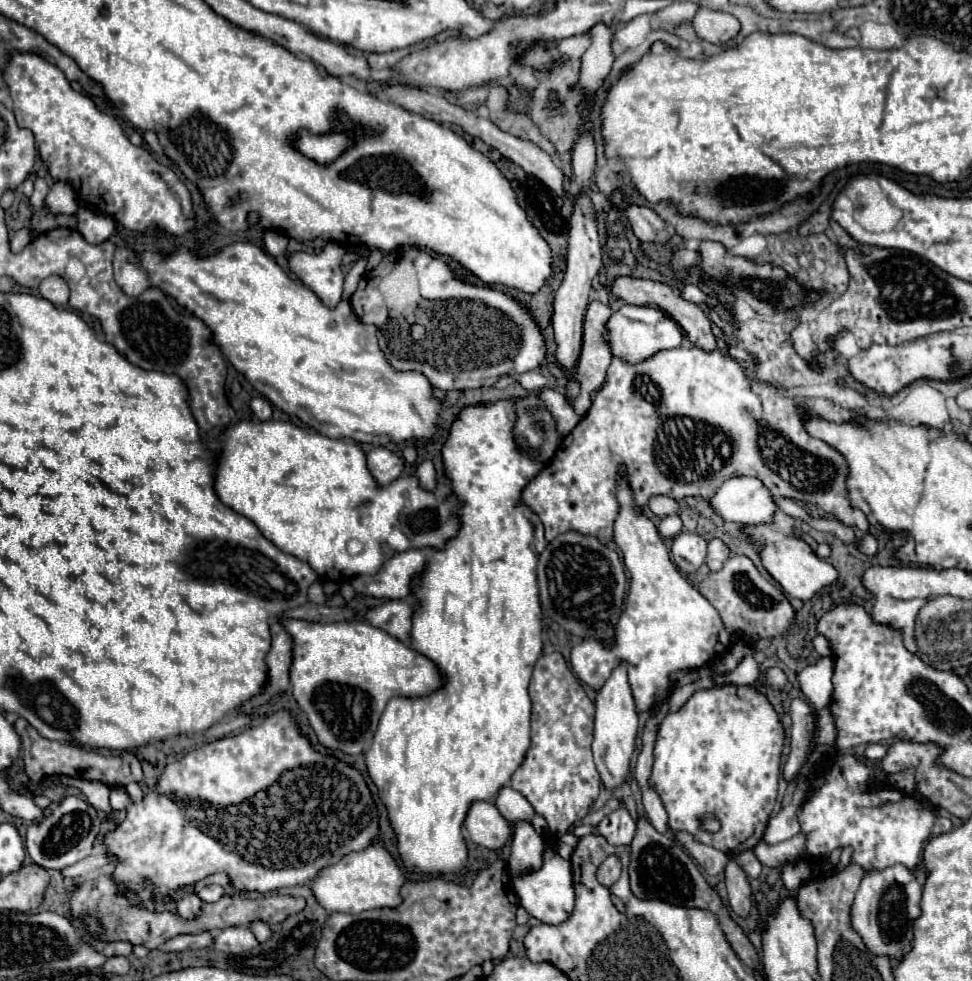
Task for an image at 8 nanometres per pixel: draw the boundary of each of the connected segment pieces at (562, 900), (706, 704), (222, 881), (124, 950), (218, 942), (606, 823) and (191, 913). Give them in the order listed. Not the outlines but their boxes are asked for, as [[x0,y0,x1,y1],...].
[[511,844,575,924],[651,684,785,856],[194,873,227,894],[103,942,133,956],[213,926,259,954],[569,804,635,846],[177,894,203,920]]

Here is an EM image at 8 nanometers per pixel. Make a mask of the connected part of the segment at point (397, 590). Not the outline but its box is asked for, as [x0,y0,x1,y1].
[351,550,425,598]

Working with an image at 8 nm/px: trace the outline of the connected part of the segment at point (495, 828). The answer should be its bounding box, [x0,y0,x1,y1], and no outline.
[463,800,511,850]

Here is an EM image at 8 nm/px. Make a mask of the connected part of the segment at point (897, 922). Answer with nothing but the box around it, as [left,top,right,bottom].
[851,866,921,962]

